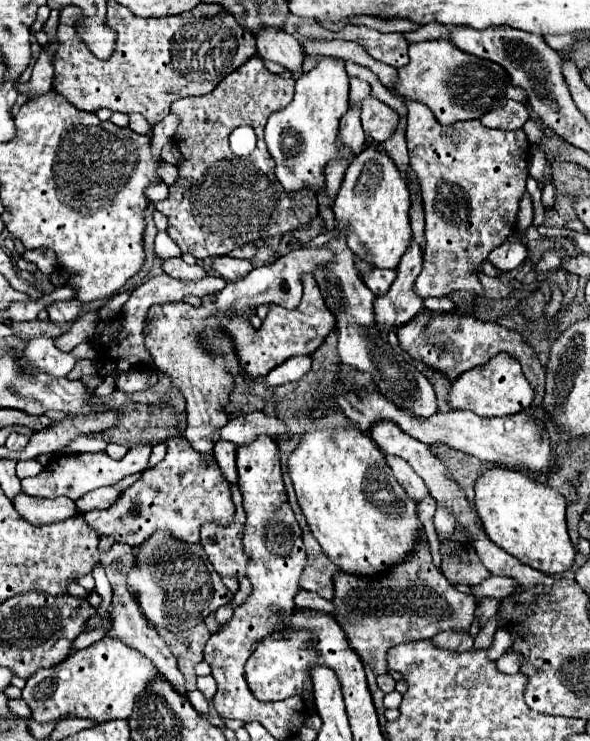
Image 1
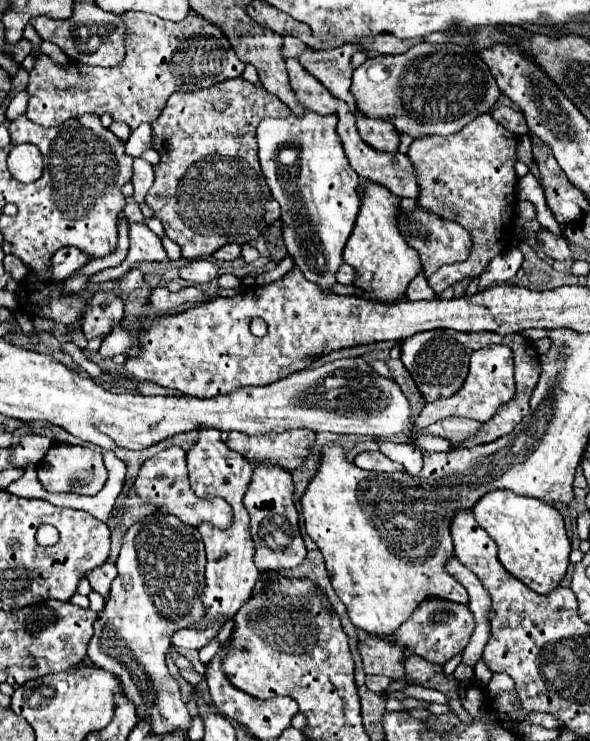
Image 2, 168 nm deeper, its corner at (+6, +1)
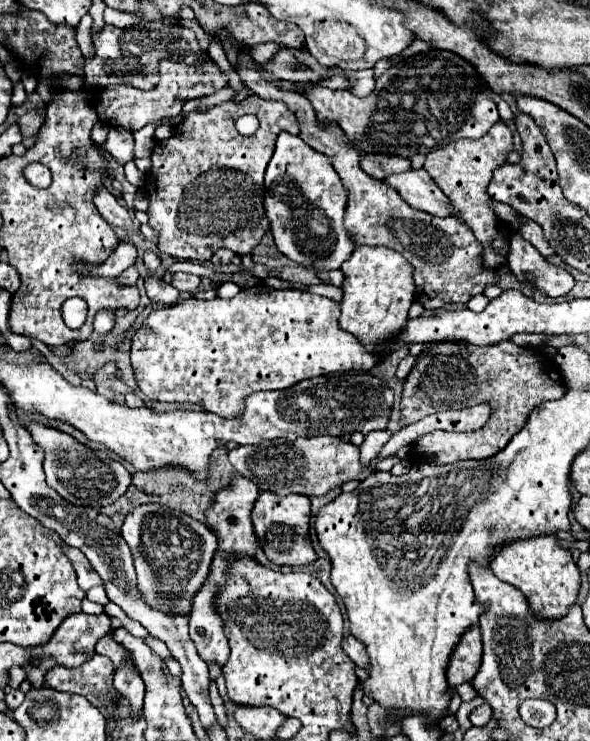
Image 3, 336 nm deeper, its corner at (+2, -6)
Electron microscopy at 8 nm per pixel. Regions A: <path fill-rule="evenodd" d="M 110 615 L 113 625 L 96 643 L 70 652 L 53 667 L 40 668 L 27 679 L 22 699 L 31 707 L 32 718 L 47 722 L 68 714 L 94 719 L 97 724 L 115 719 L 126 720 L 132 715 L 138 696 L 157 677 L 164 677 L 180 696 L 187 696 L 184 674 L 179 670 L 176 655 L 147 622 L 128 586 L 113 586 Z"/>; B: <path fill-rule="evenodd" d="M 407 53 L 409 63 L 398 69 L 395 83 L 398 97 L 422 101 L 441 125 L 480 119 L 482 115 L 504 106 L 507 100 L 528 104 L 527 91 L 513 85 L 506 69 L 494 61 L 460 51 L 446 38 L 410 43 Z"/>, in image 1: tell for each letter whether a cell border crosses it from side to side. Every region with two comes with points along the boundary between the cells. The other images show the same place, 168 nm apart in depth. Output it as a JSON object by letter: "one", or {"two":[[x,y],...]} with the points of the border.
{"A":{"two":[[107,633],[117,636],[146,656],[154,664],[160,675]]},"B":"one"}

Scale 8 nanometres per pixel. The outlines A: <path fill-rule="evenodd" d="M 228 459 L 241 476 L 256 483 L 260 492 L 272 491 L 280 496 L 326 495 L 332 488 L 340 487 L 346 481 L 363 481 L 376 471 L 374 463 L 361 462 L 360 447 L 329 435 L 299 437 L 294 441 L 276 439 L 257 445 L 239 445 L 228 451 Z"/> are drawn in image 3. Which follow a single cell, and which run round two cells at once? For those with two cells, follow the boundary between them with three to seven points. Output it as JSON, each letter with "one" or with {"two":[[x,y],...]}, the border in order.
{"A":"one"}

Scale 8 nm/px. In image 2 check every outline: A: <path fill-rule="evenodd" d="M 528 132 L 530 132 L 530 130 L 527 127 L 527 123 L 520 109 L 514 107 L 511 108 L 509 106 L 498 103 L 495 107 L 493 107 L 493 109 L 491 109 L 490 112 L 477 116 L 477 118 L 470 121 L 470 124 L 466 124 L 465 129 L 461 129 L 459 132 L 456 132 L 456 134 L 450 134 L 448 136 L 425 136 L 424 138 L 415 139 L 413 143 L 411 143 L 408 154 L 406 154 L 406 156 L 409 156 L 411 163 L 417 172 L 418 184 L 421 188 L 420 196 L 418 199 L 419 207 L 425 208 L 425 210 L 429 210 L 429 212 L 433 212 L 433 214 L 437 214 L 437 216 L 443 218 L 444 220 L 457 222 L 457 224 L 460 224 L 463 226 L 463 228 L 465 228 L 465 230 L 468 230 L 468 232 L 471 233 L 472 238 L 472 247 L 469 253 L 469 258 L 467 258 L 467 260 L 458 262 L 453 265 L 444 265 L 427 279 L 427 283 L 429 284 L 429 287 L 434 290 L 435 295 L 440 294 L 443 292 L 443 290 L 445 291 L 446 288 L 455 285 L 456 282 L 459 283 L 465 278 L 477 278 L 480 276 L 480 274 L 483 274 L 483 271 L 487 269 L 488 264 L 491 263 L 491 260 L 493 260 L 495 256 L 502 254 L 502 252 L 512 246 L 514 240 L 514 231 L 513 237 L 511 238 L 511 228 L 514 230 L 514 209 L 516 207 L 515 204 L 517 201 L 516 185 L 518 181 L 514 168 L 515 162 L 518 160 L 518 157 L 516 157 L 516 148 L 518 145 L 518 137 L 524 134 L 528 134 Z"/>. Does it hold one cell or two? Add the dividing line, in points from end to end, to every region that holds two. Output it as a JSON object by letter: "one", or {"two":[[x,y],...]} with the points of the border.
{"A":{"two":[[490,112],[494,118],[517,137]]}}

